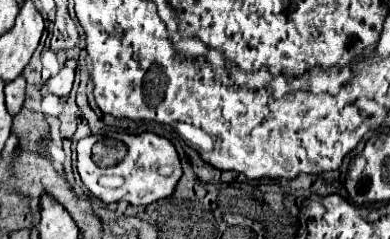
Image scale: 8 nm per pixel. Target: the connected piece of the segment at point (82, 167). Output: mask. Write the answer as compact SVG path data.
M144 131L140 135L124 133L120 139L126 143L128 155L124 161L120 161L116 167L110 167L110 169L100 169L92 161L92 147L100 139L100 135L90 135L78 141L78 147L76 147L78 151L76 169L82 177L82 183L90 189L94 197L98 197L104 203L126 201L130 205L150 205L158 199L166 199L174 195L176 185L182 177L182 163L176 153L176 147L166 137L160 137L150 131Z

